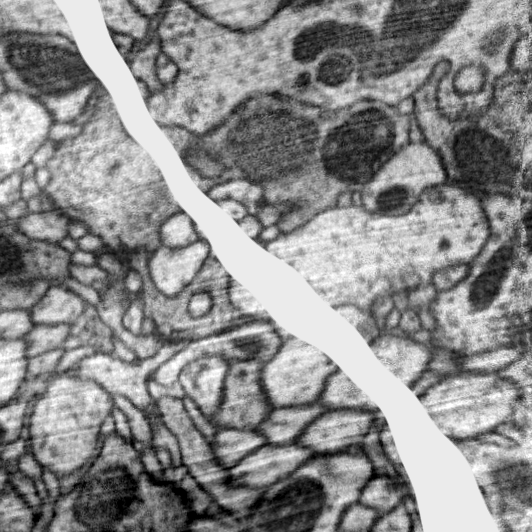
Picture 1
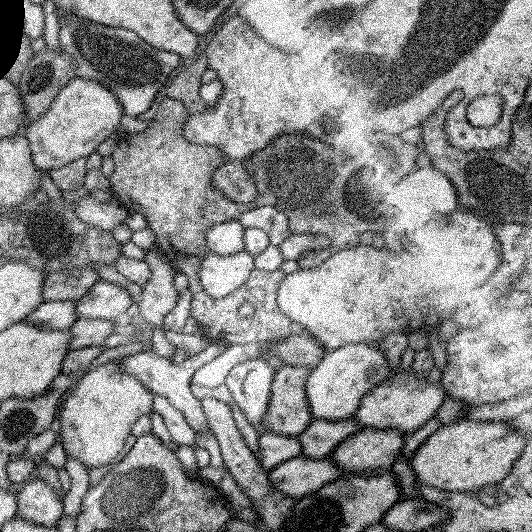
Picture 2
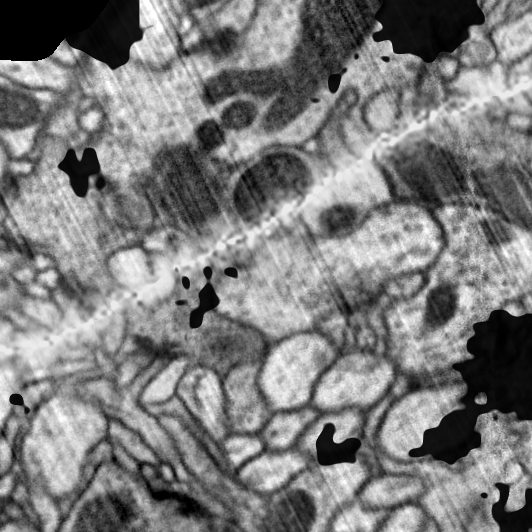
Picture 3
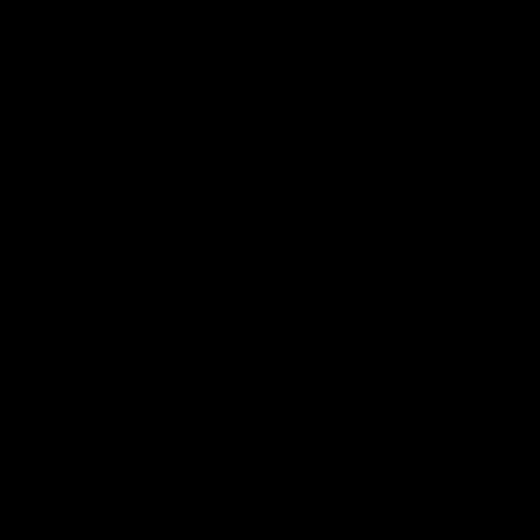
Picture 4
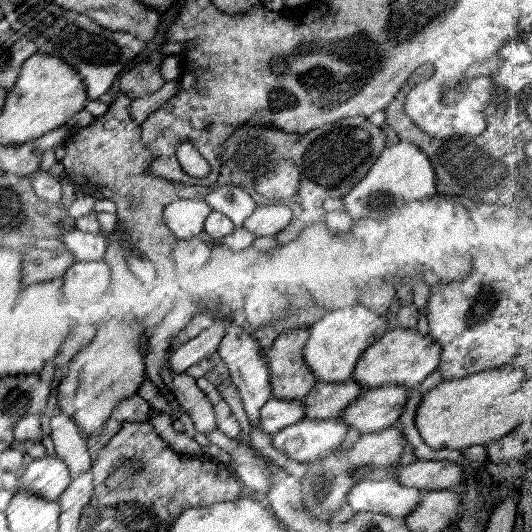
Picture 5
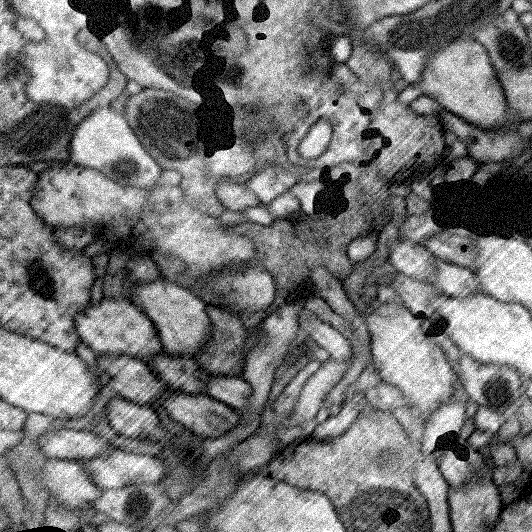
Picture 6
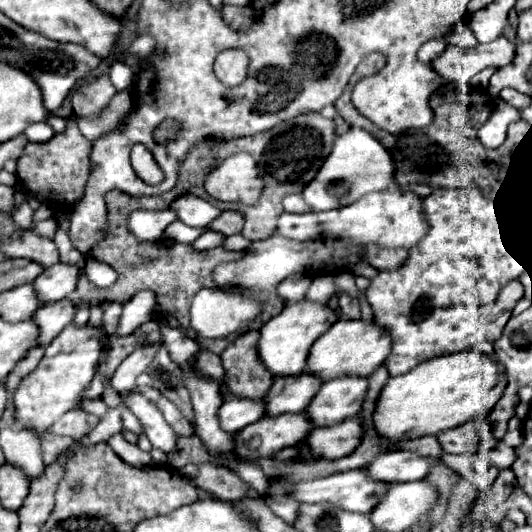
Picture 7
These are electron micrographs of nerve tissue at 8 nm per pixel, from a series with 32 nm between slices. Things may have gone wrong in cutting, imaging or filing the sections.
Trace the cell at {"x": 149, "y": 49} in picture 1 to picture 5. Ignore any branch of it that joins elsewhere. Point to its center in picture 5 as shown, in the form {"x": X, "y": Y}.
{"x": 143, "y": 79}

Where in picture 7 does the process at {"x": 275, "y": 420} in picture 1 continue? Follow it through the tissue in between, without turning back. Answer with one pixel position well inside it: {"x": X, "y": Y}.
{"x": 287, "y": 395}

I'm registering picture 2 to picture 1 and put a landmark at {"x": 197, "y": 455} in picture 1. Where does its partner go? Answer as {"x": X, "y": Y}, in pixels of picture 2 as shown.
{"x": 237, "y": 456}

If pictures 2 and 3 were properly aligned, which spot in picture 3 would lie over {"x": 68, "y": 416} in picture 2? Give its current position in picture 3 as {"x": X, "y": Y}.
{"x": 27, "y": 454}

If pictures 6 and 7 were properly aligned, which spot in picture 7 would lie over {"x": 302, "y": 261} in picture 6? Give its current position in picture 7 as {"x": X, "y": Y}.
{"x": 161, "y": 287}

